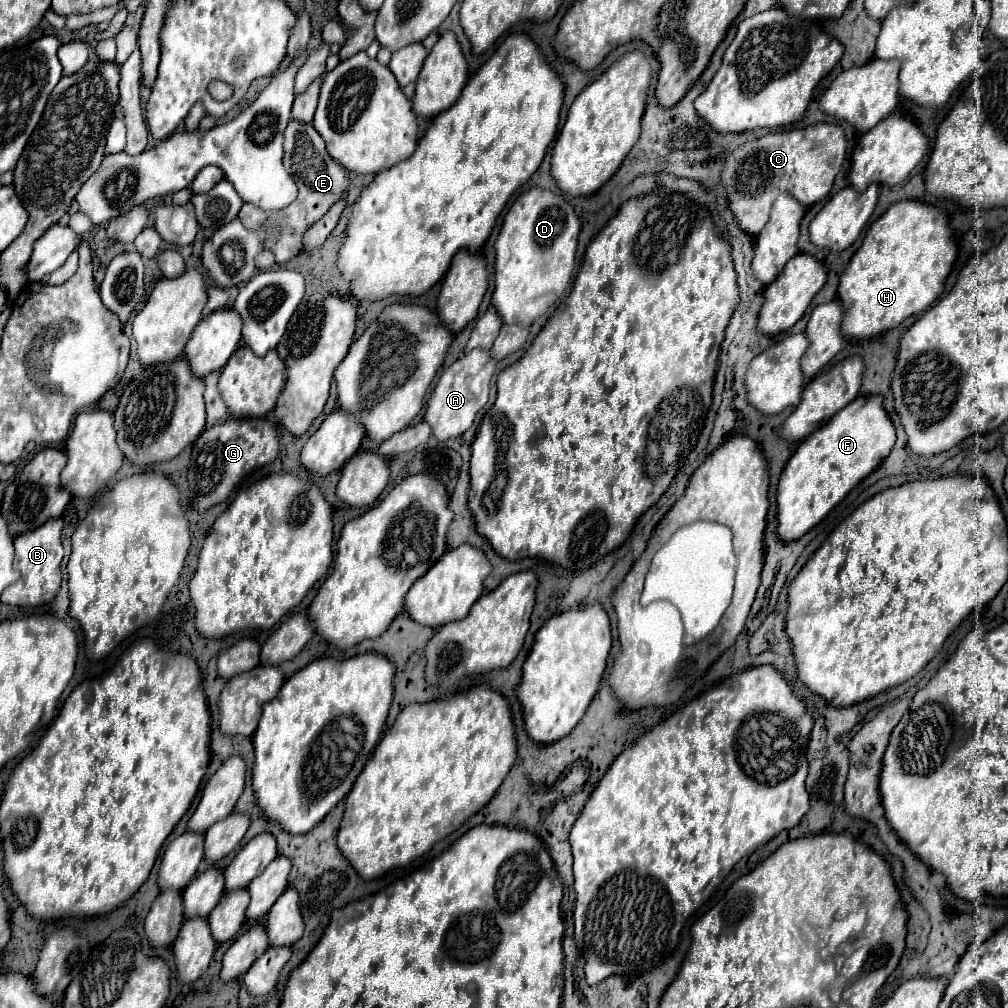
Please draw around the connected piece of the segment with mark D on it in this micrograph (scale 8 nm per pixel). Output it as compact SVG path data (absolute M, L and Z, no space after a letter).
M532 187L516 197L502 221L494 245L492 305L502 323L522 323L524 327L530 327L554 301L564 297L574 269L580 227L582 223L572 205L552 191Z

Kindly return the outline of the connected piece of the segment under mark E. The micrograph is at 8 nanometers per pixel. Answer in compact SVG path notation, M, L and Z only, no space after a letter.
M290 121L288 129L284 133L284 165L288 167L288 171L294 175L296 183L298 183L298 199L288 205L282 211L262 211L254 205L242 205L240 209L240 219L246 227L250 227L254 231L254 227L262 227L262 223L274 219L274 223L282 223L282 231L278 233L278 239L274 243L270 243L270 249L276 257L276 263L282 265L290 259L294 259L296 255L302 253L302 235L306 233L306 229L318 221L342 195L348 195L352 183L348 179L346 169L336 163L334 159L330 159L324 141L320 139L318 131L314 131L312 123L300 123L300 121Z

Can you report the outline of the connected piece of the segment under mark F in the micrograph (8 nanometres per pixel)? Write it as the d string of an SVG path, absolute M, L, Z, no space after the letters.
M878 395L856 397L834 419L808 435L786 463L778 483L778 537L794 541L806 535L886 459L894 441L894 425Z

